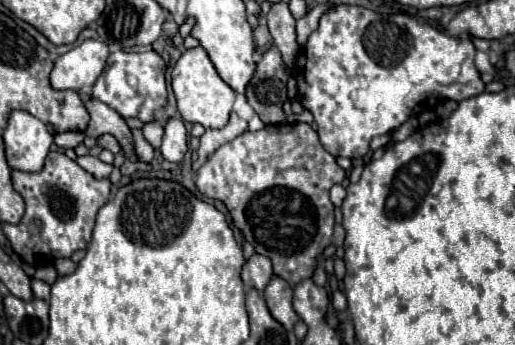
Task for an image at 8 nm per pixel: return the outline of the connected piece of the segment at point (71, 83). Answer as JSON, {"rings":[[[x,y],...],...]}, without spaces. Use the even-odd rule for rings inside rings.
{"rings":[[[86,39],[82,45],[70,49],[54,61],[50,83],[54,89],[72,89],[92,87],[102,73],[108,59],[108,45],[98,39]]]}

